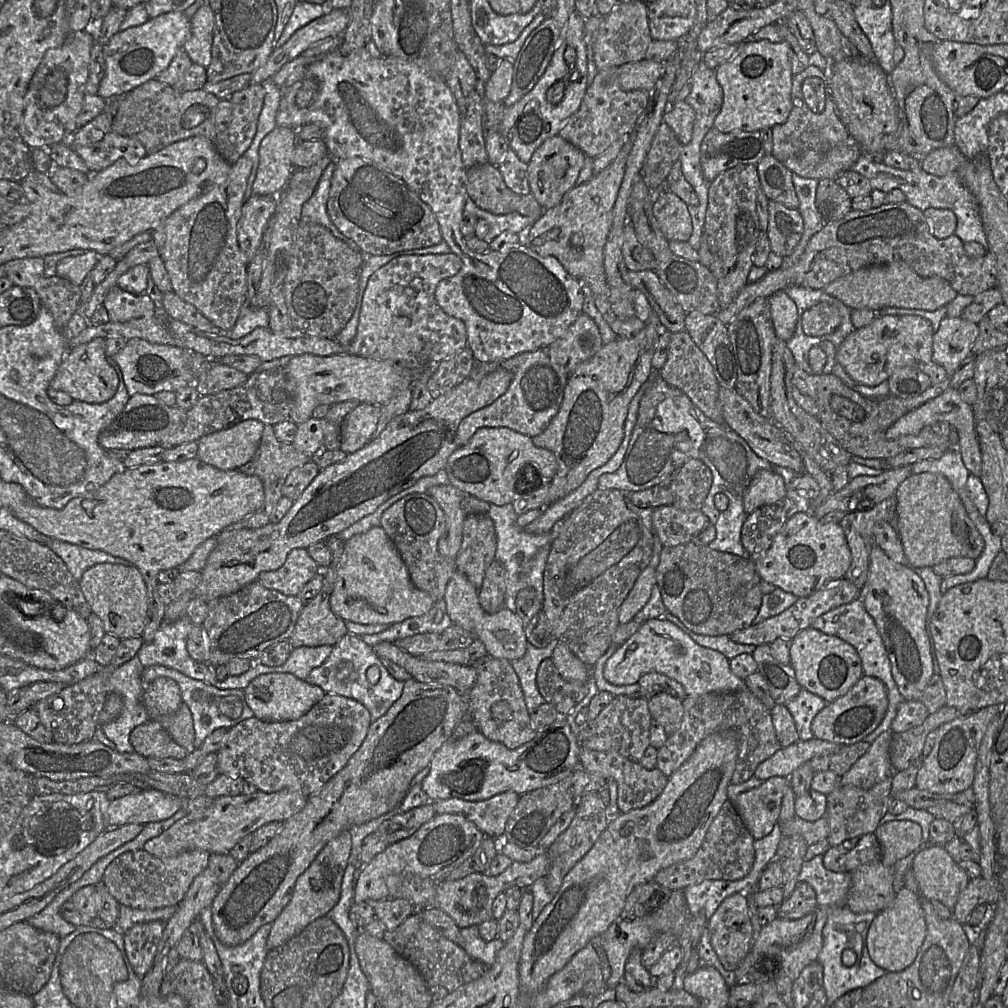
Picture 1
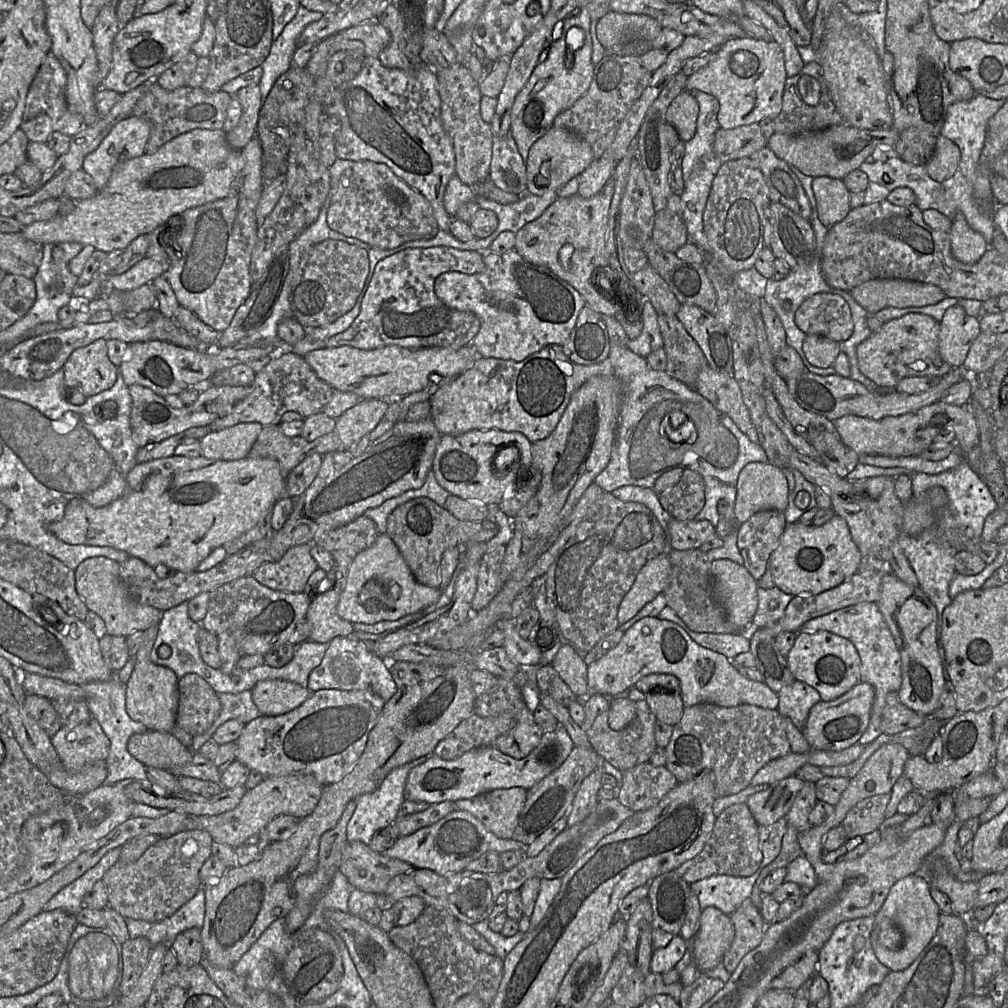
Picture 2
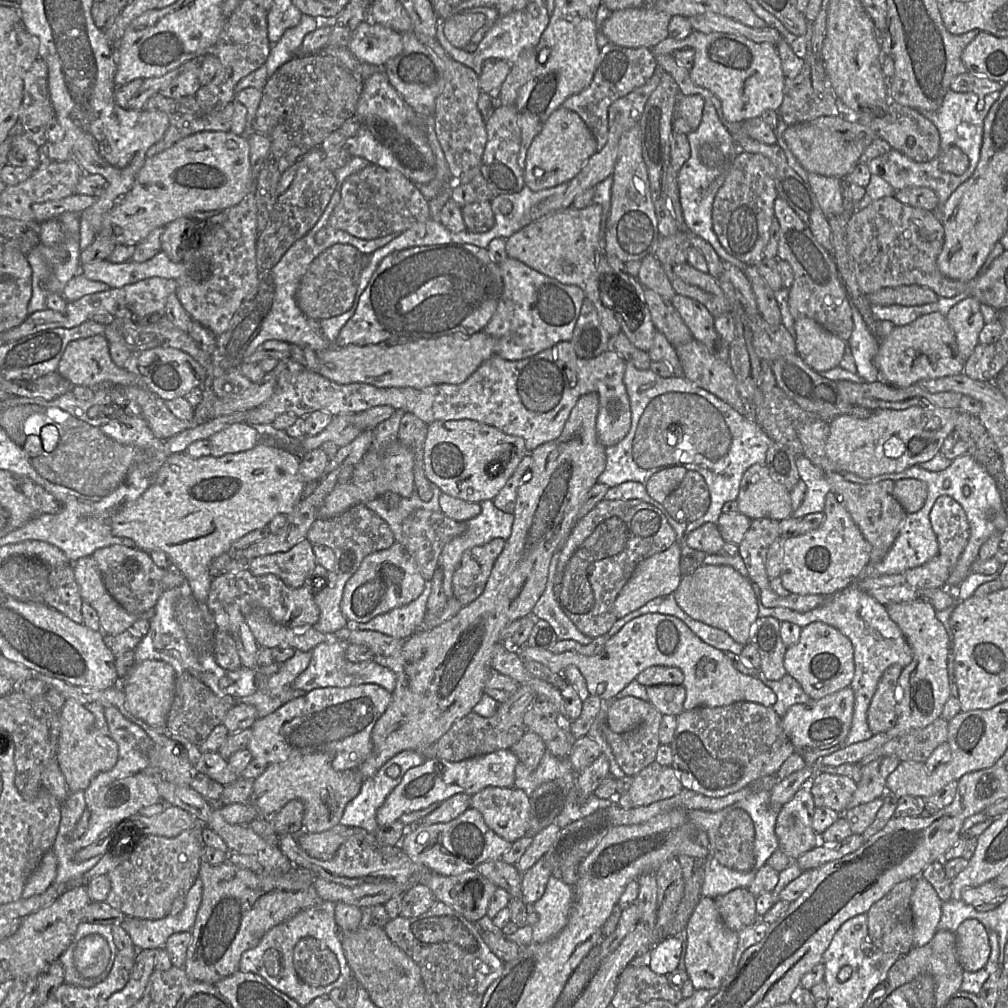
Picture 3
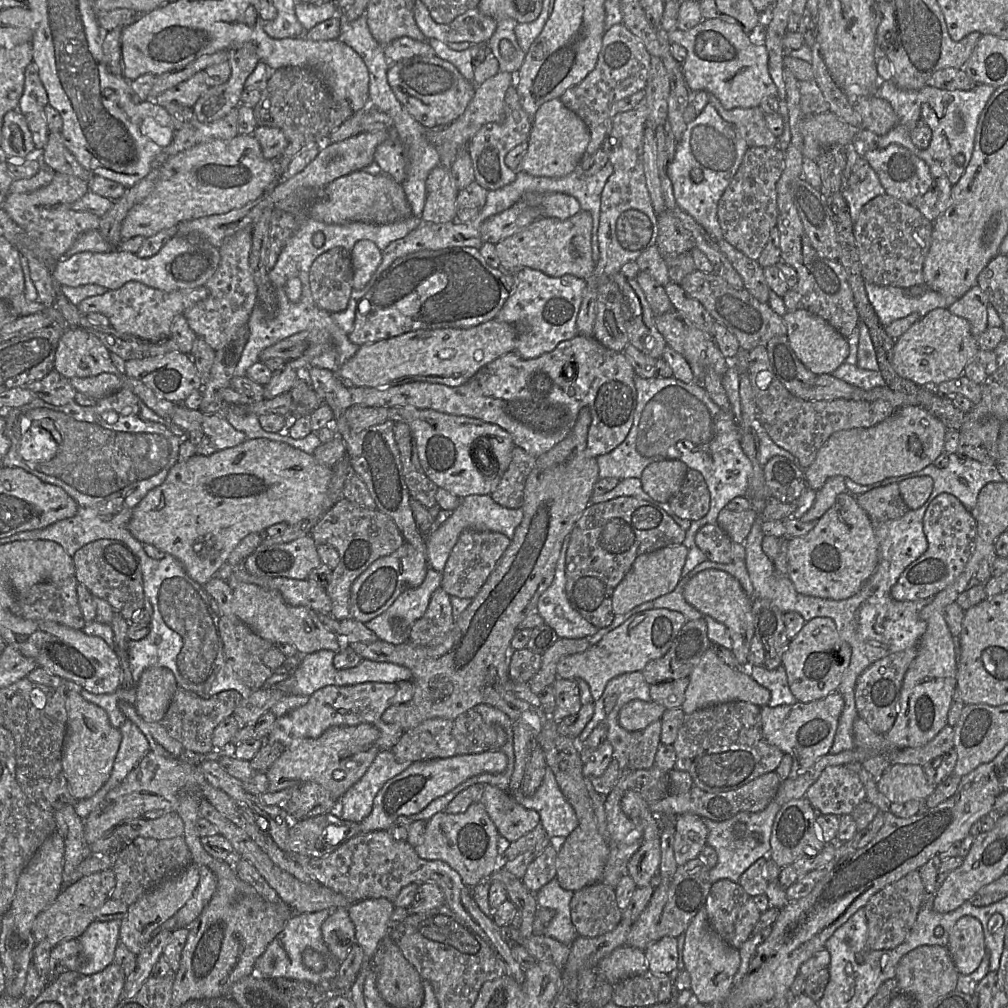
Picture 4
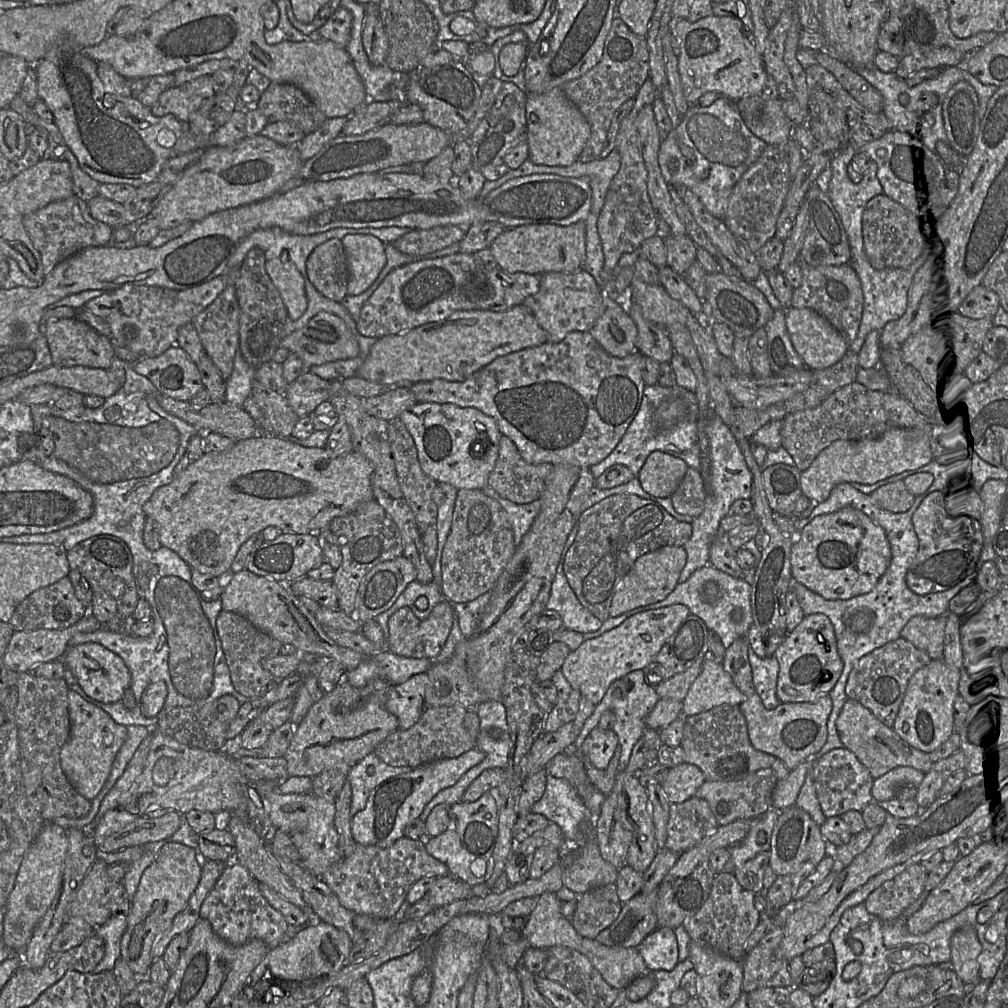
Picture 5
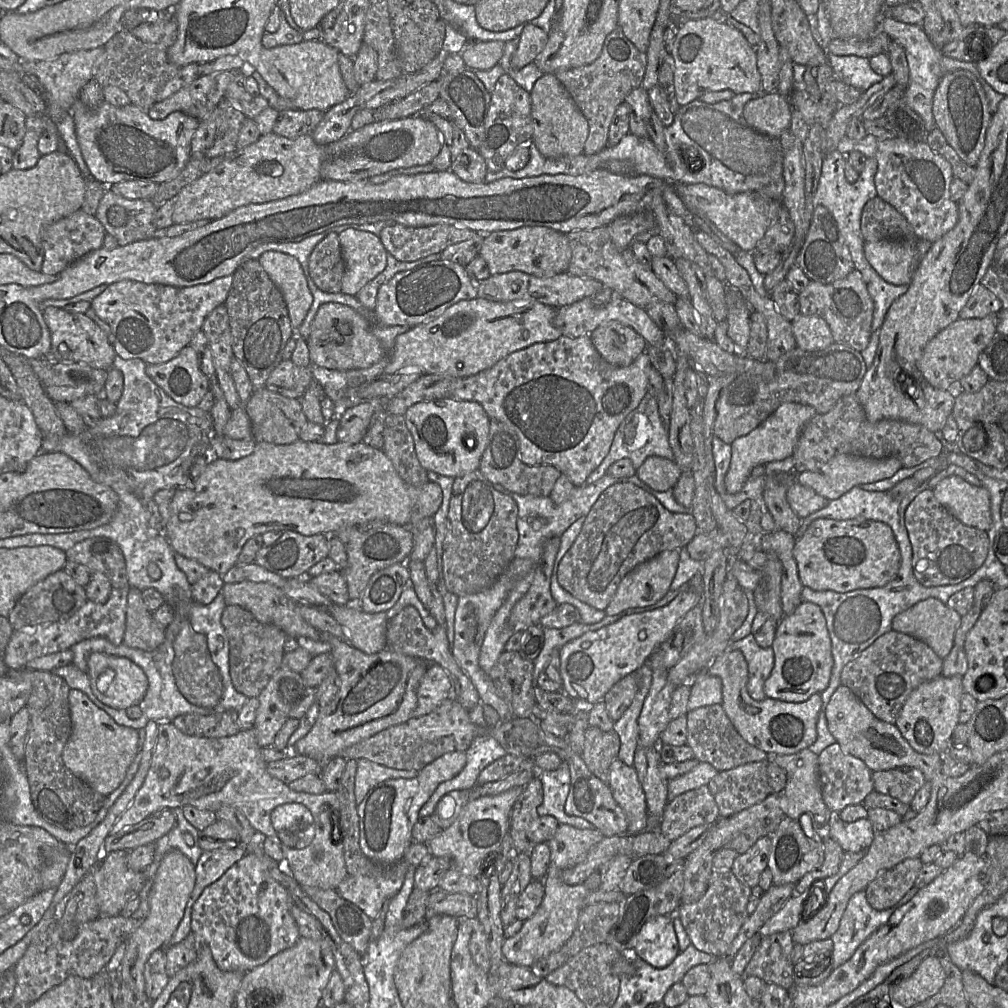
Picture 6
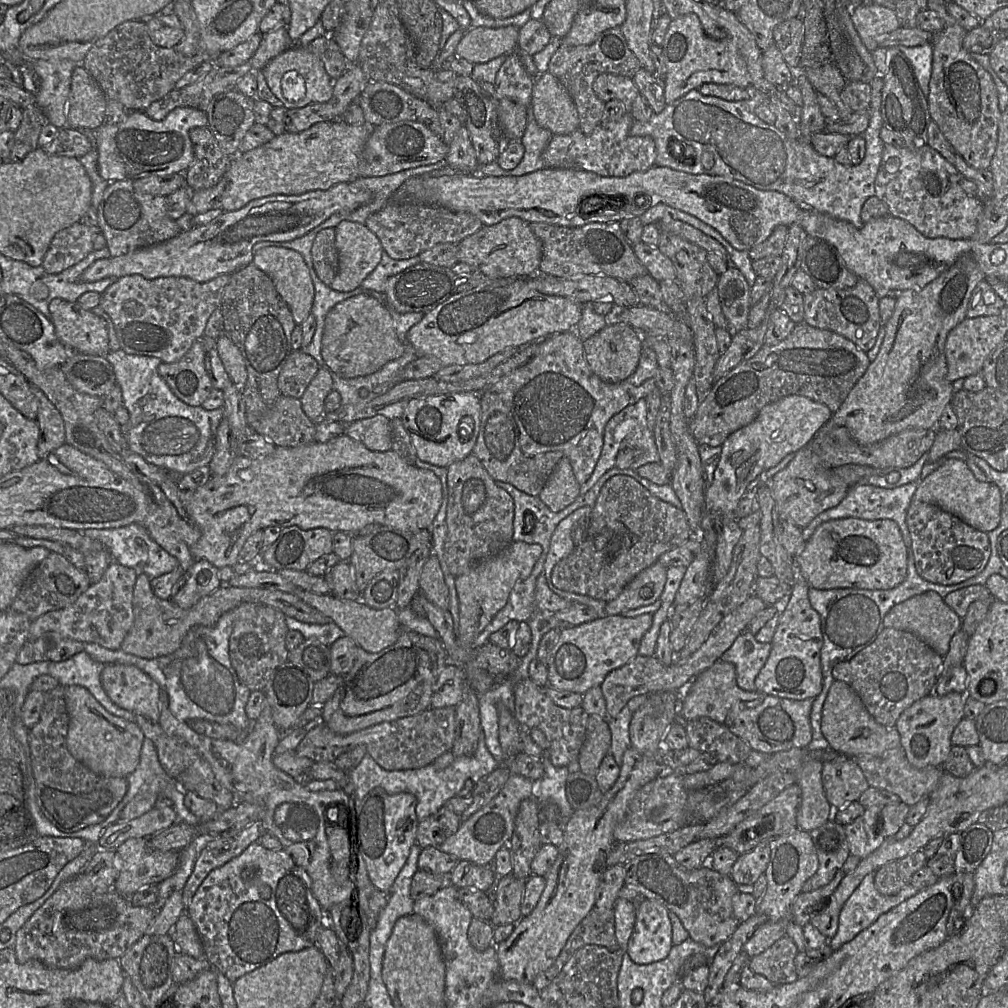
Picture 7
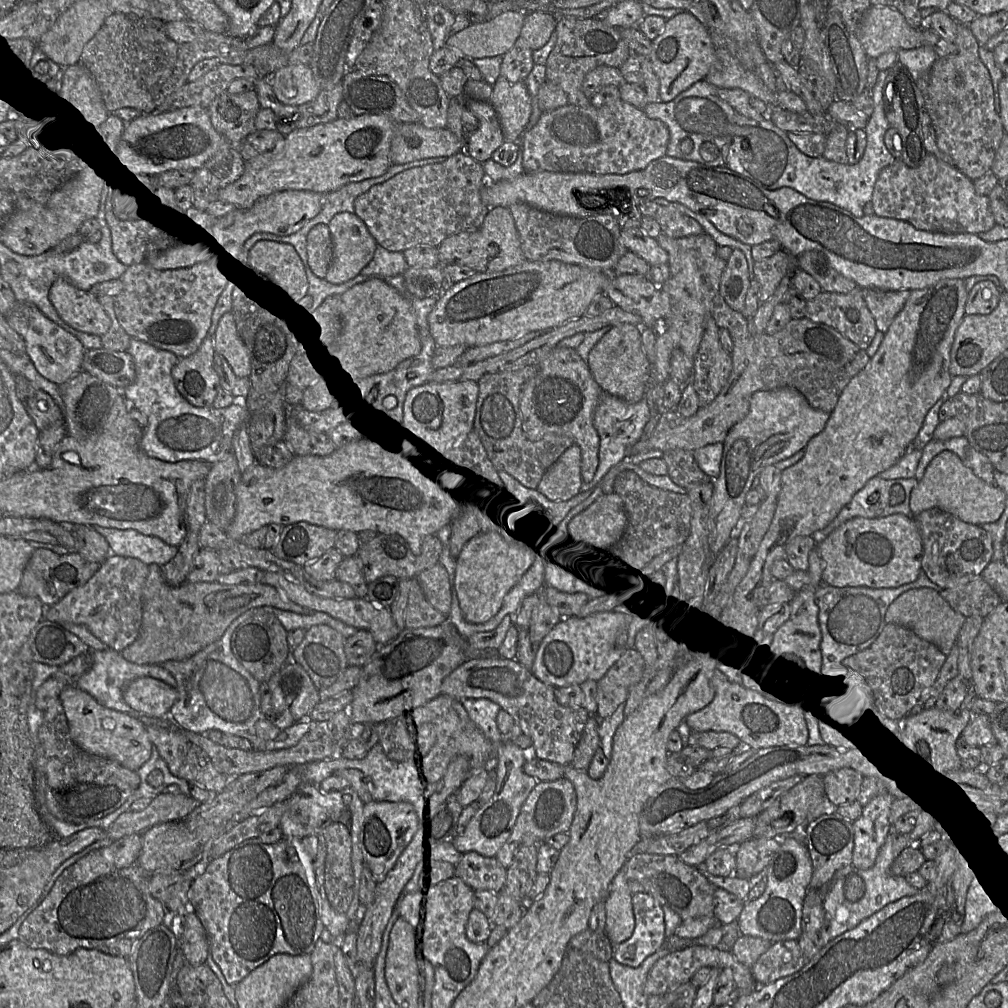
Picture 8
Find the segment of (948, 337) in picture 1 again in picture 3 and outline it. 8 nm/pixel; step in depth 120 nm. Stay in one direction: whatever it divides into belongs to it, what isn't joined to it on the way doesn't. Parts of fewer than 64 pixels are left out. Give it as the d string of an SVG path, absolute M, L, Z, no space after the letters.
M966 297L952 306L945 316L964 361L979 343L979 333L985 325L980 305L980 301L974 297Z

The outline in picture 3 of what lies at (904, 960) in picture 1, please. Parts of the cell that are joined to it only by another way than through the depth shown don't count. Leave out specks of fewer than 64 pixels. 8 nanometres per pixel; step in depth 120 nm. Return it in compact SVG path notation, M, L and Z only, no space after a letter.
M921 876L916 877L911 896L914 919L913 947L926 945L938 931L941 919L941 900L933 887Z

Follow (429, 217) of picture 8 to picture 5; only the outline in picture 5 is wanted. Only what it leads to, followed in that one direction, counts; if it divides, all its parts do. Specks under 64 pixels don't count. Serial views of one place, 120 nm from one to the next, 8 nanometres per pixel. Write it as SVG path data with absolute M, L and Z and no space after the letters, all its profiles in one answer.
M437 226L426 230L411 230L391 243L400 252L412 256L429 254L459 243L467 229L458 226Z

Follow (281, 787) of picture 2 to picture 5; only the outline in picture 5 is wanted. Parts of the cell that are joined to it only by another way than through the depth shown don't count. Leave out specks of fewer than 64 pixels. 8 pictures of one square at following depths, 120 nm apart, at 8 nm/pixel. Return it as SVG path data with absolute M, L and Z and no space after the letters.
M381 679L370 680L363 687L354 687L340 681L322 694L294 729L283 756L287 763L287 776L314 778L328 769L349 770L373 753L381 742L399 729L398 719L385 707L390 686Z

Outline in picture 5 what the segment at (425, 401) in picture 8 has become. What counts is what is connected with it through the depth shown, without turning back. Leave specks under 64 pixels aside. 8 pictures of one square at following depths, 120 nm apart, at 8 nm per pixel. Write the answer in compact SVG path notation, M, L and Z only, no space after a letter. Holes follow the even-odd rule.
M433 402L417 403L403 411L399 418L412 436L421 469L436 482L445 482L459 489L484 489L488 471L496 463L502 436L496 421L473 407ZM488 441L492 442L490 457L485 465L481 459Z

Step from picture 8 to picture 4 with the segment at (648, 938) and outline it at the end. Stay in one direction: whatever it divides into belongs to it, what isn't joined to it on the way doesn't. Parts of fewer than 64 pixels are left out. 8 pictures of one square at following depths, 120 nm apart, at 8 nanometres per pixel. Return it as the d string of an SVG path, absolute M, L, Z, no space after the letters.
M665 936L645 950L649 971L654 974L675 974L678 962L677 938Z

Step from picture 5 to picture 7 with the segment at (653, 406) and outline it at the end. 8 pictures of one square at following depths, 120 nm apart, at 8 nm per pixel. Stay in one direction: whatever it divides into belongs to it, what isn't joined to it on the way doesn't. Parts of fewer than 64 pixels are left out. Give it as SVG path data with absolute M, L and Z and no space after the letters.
M646 398L628 405L608 421L604 429L604 443L601 455L590 478L580 486L581 495L588 492L608 470L615 467L616 456L625 447L635 448L640 451L640 457L631 465L632 470L636 471L637 468L647 463L660 462L653 429L648 426L647 422Z

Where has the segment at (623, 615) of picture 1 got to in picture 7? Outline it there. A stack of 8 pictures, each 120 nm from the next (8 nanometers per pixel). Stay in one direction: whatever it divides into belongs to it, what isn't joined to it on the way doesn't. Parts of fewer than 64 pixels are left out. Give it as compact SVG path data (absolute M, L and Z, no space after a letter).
M658 562L636 575L613 600L606 603L605 615L618 615L654 603L660 598L666 582L667 567Z

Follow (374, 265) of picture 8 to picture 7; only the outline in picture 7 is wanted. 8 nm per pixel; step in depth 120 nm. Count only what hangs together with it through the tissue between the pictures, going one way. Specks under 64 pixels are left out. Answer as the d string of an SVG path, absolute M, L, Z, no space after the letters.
M383 251L381 261L363 280L361 286L367 290L385 293L387 283L392 277L419 263L421 262L418 256L396 260Z

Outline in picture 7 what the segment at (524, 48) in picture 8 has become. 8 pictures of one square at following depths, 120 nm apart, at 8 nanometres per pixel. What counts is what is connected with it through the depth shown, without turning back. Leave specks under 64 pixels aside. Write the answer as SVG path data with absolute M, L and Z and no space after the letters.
M517 49L508 54L500 67L494 82L492 99L497 104L502 98L525 106L530 106L534 79L523 67Z

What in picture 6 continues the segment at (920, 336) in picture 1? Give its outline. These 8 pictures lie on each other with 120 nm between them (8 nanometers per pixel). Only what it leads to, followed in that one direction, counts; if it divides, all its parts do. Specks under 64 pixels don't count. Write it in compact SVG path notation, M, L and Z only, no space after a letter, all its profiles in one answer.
M989 314L982 319L957 319L941 330L927 343L917 362L917 367L926 382L941 390L959 385L959 381L977 365L979 354L997 333L996 326L997 314Z

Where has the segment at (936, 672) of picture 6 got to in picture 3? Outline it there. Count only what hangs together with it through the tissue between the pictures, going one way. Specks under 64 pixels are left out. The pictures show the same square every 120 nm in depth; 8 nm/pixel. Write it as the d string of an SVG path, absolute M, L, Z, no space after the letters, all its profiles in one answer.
M898 664L891 665L878 682L867 711L867 723L873 735L891 729L897 722L898 680L903 668Z

